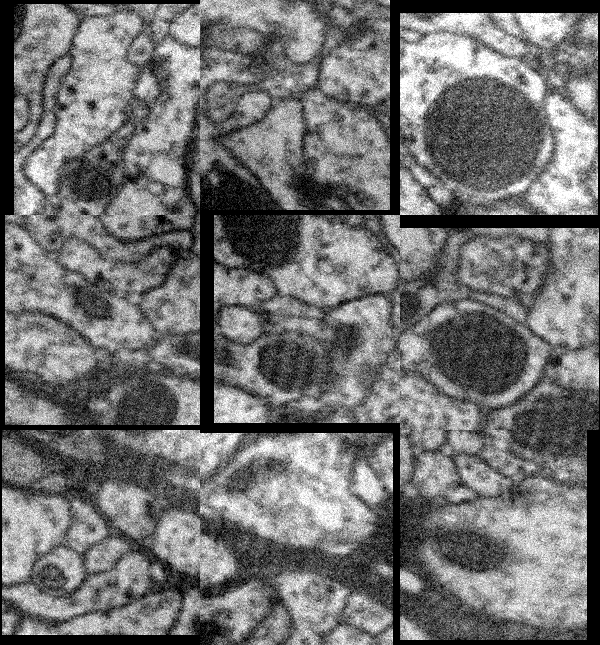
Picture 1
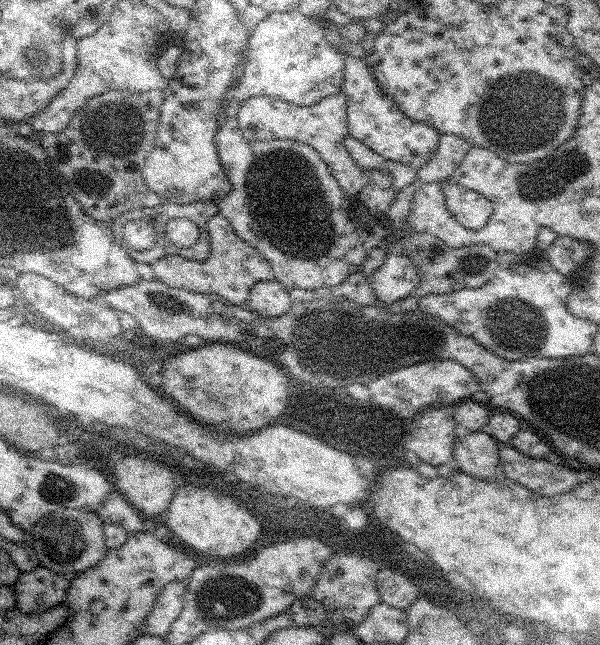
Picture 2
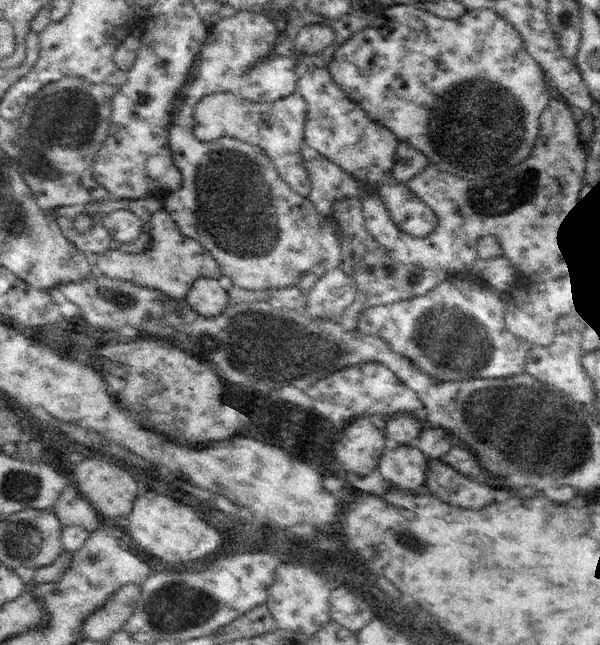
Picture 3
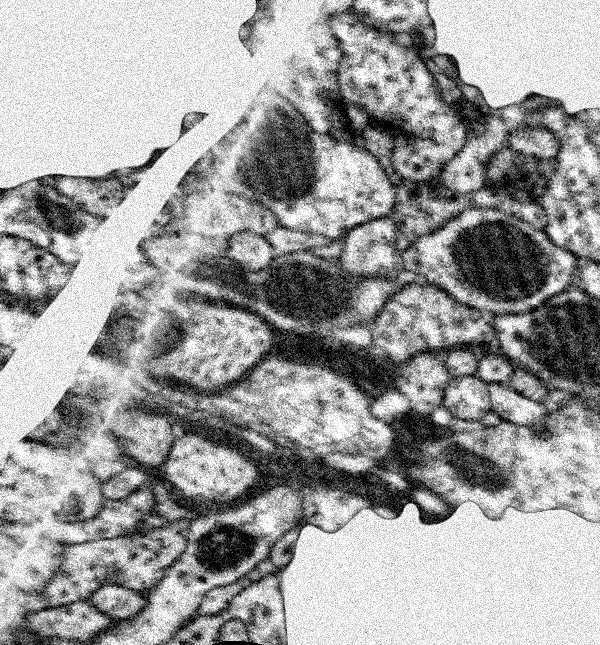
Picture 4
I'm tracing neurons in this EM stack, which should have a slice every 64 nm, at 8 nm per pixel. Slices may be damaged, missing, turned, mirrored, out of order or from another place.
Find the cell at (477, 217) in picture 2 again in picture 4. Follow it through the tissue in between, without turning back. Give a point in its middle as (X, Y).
(378, 72)

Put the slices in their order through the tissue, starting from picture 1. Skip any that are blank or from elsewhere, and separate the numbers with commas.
1, 4, 3, 2

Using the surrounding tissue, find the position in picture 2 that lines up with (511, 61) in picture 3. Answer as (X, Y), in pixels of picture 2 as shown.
(552, 43)

